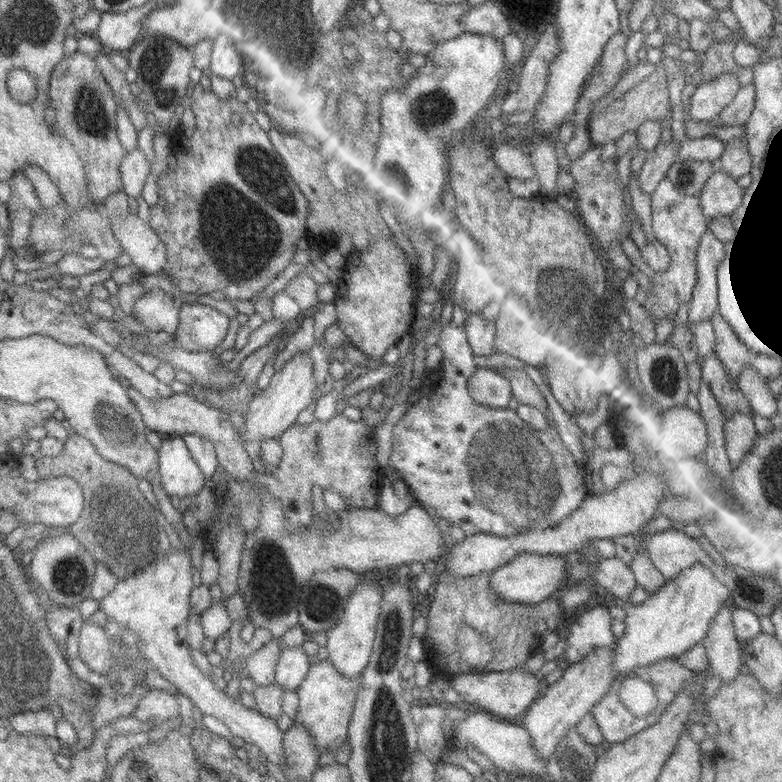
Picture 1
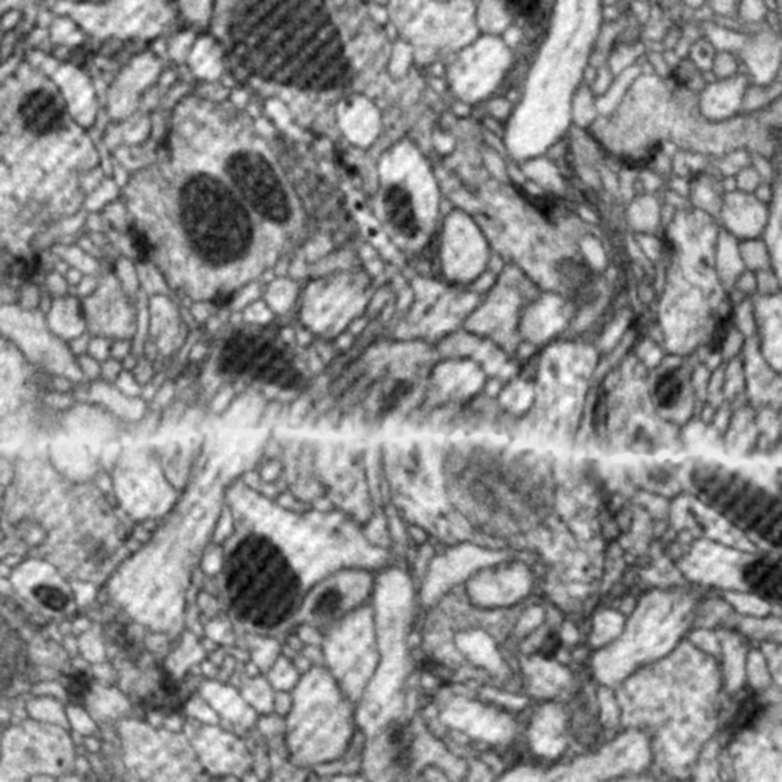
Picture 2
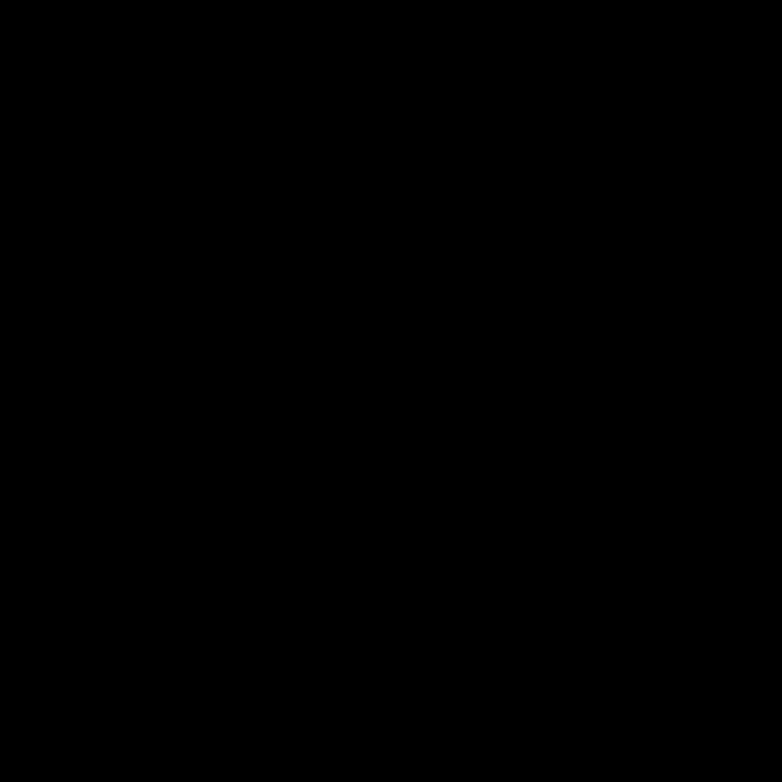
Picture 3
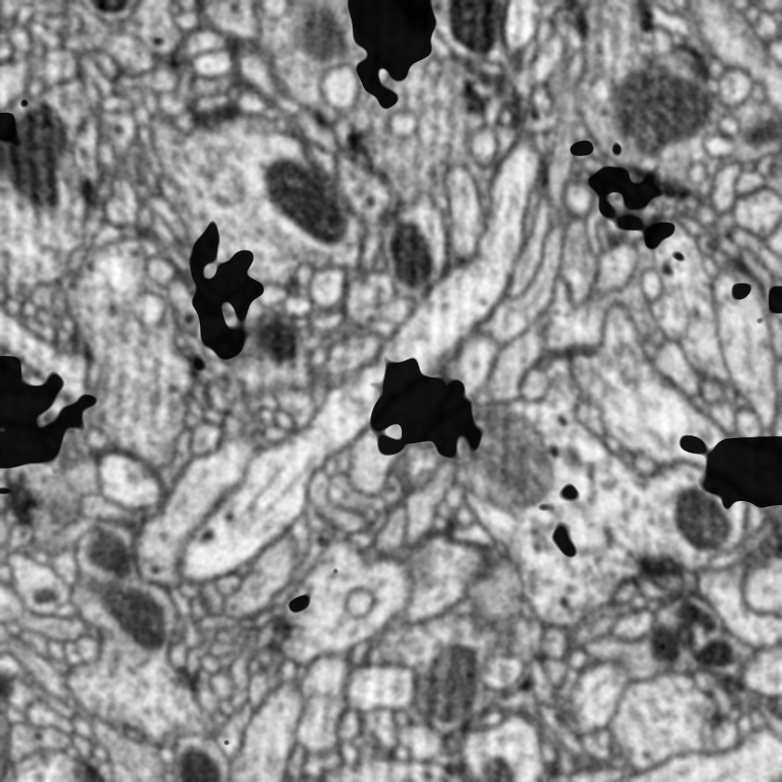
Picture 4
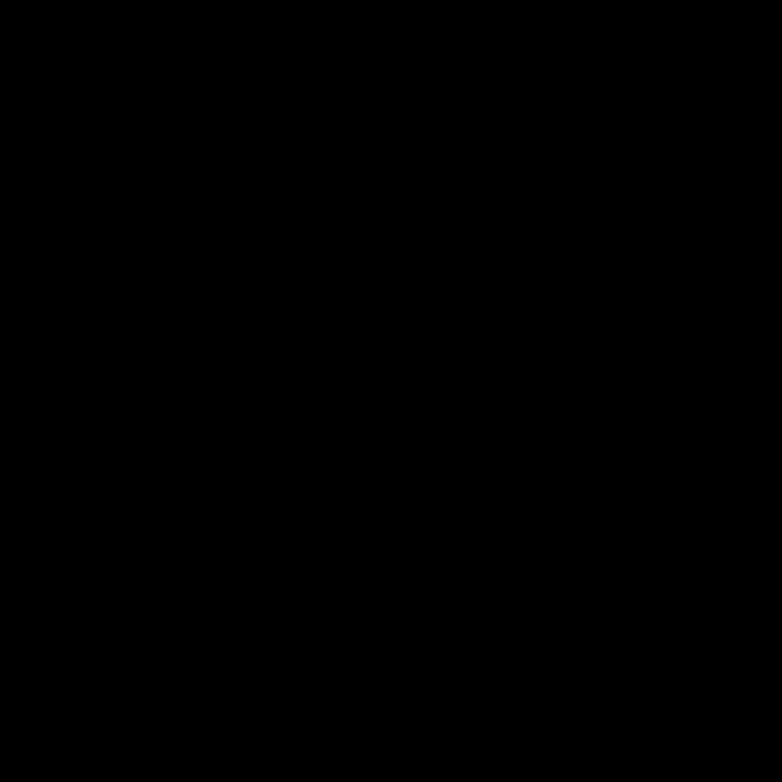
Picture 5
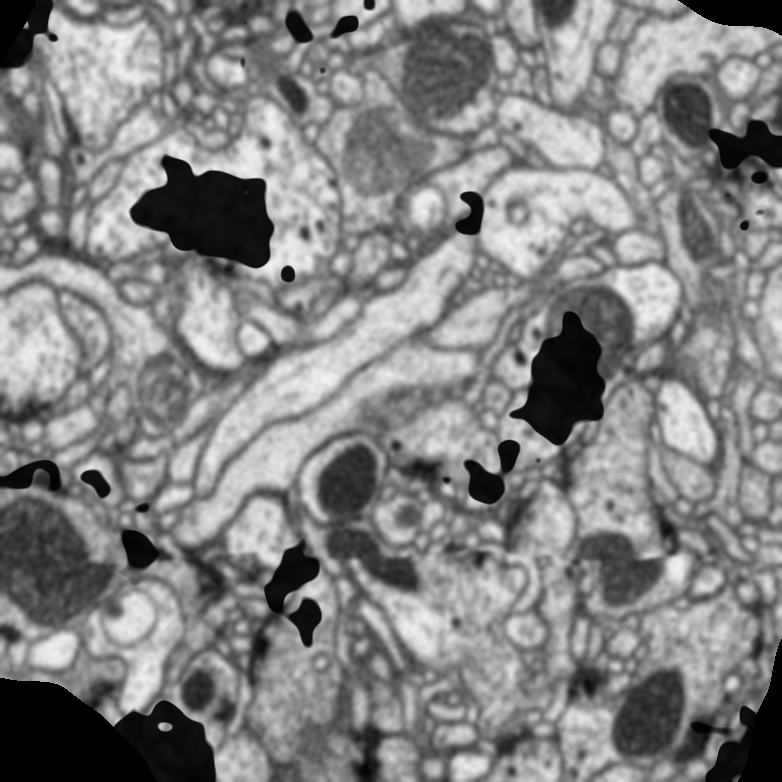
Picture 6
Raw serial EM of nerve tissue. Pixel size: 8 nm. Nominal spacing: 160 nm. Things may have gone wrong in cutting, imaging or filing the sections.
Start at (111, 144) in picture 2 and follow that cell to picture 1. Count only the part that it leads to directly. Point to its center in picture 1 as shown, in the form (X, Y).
(135, 169)

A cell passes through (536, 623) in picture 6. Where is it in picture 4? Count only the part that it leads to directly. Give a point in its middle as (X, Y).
(144, 381)

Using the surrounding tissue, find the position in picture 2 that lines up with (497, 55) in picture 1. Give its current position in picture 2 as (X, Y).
(490, 60)

